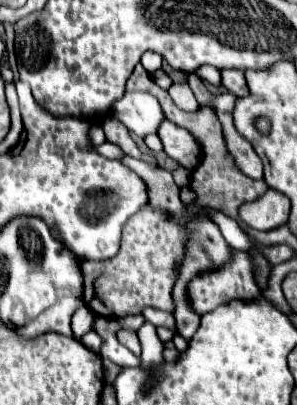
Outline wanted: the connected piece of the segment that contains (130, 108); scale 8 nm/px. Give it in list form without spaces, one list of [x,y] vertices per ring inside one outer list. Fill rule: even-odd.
[[[126,92],[112,104],[112,116],[140,138],[156,134],[160,122],[164,120],[158,100],[148,92]]]

